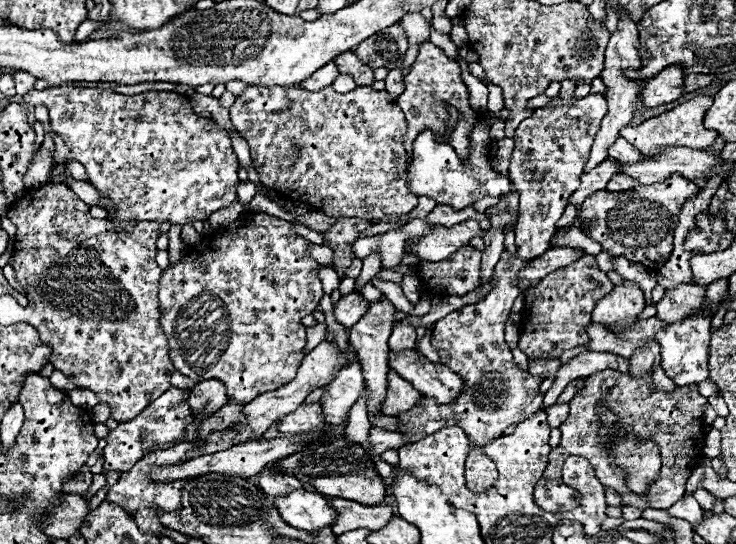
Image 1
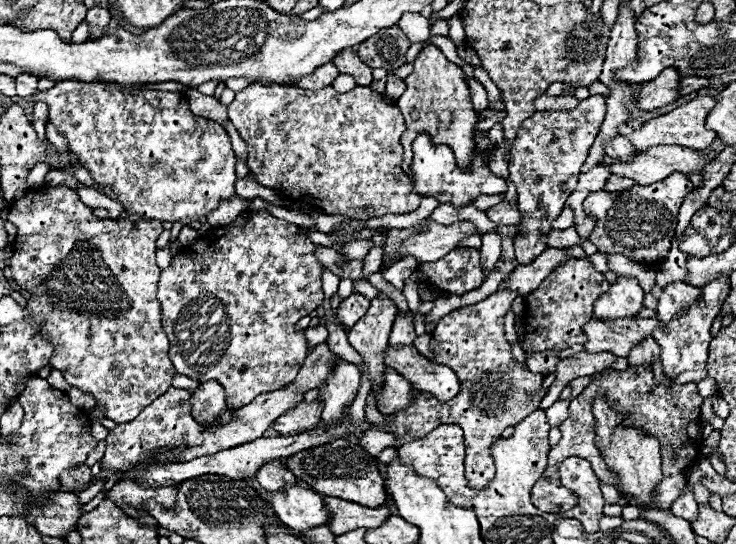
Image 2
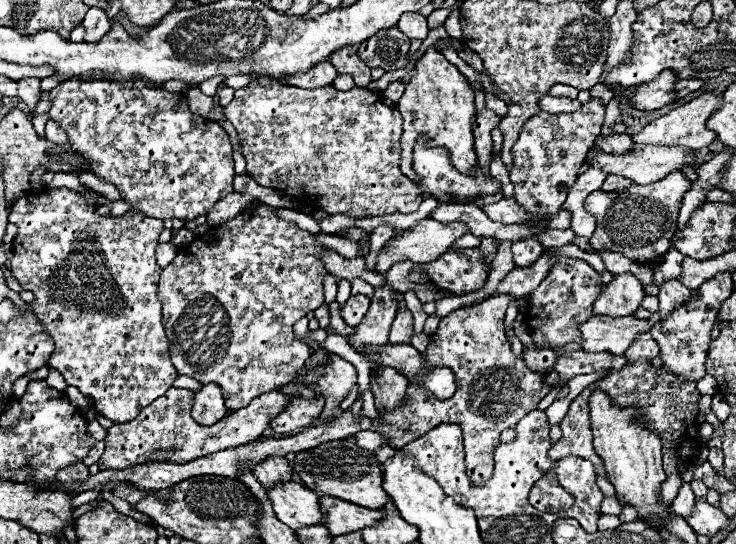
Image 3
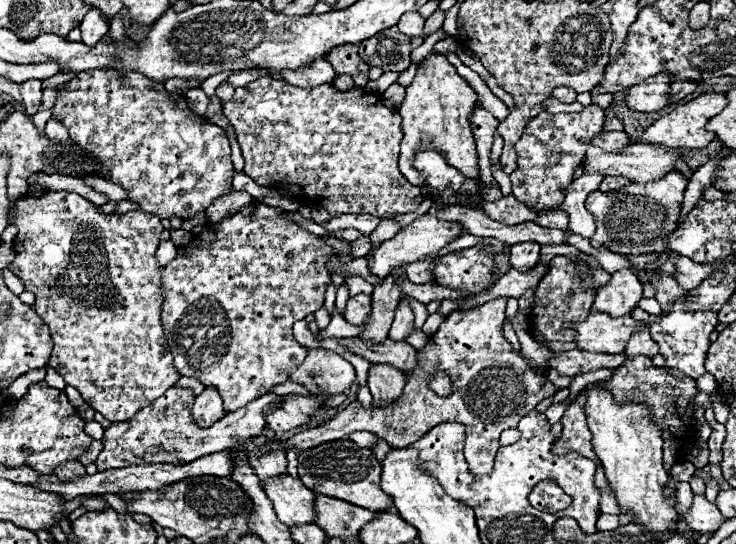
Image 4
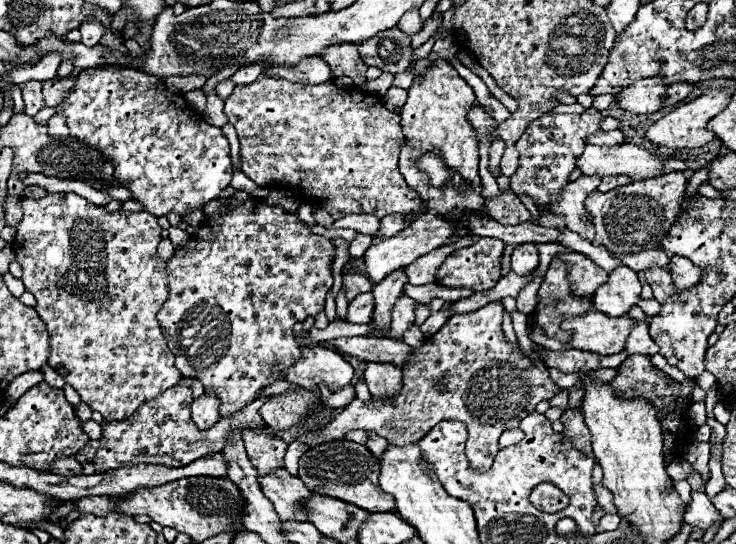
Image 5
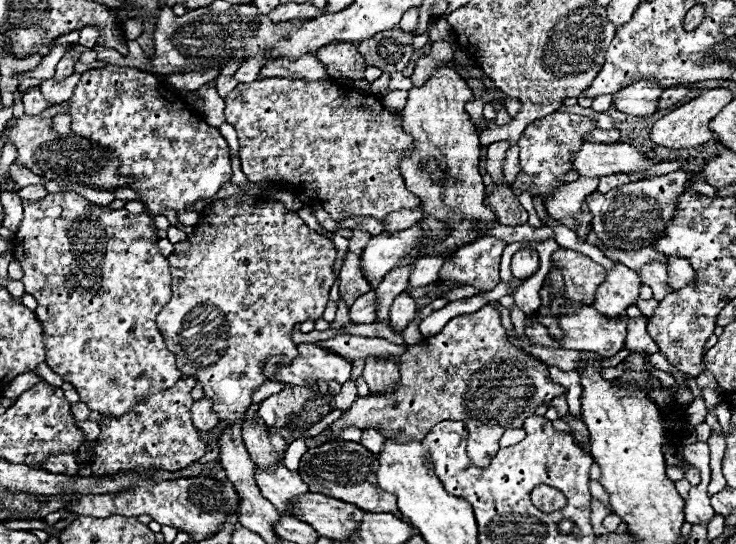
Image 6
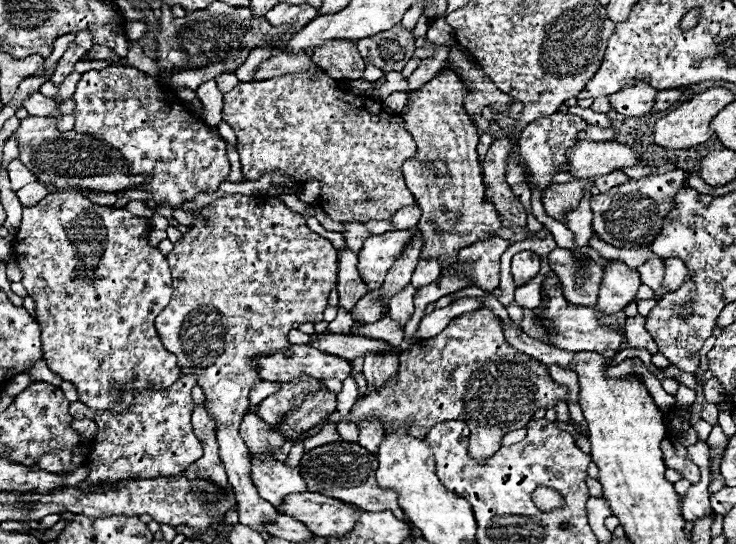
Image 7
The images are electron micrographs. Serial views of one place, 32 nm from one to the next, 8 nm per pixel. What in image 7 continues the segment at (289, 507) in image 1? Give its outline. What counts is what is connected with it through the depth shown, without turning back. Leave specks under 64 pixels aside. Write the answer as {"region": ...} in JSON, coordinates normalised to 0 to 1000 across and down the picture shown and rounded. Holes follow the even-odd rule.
{"region":[[[342,842],[342,882],[353,912],[372,930],[383,930],[386,915],[394,908],[416,904],[416,890],[405,860],[391,860],[375,846],[353,849]]]}

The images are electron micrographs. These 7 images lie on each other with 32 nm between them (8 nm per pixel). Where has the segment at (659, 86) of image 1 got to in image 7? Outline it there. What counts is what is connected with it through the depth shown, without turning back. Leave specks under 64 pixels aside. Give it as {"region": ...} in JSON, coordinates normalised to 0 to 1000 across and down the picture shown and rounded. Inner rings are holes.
{"region":[[[867,154],[829,176],[829,191],[834,195],[837,206],[848,213],[878,213],[886,206],[891,176],[894,176],[894,165],[889,158]]]}

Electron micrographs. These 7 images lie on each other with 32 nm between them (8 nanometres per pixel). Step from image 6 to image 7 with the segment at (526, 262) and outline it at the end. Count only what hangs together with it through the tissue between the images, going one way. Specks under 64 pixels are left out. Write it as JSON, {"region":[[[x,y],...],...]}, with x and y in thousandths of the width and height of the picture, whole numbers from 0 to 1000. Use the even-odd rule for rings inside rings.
{"region":[[[720,460],[698,467],[698,474],[696,474],[696,511],[698,511],[701,526],[709,526],[717,515],[723,515],[731,504],[731,496],[734,496],[731,467],[726,467]]]}

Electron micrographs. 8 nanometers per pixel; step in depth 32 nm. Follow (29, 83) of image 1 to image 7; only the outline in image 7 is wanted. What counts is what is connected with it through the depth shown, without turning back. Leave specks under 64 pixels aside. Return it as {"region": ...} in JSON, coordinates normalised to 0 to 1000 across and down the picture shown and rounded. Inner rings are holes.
{"region":[[[46,169],[38,176],[38,184],[33,188],[33,199],[38,202],[41,213],[82,213],[82,206],[76,202],[79,199],[79,188],[68,184],[68,180],[60,180],[54,169]]]}

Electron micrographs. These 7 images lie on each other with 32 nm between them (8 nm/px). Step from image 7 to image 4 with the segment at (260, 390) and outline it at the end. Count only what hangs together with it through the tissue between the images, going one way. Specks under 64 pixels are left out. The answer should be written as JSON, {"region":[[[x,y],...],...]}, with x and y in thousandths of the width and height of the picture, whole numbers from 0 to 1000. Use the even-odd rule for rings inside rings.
{"region":[[[397,700],[386,702],[383,706],[378,706],[372,711],[370,711],[365,719],[365,722],[374,722],[378,726],[391,726],[391,724],[404,724],[410,728],[418,728],[423,722],[412,710],[404,704],[399,704]]]}

